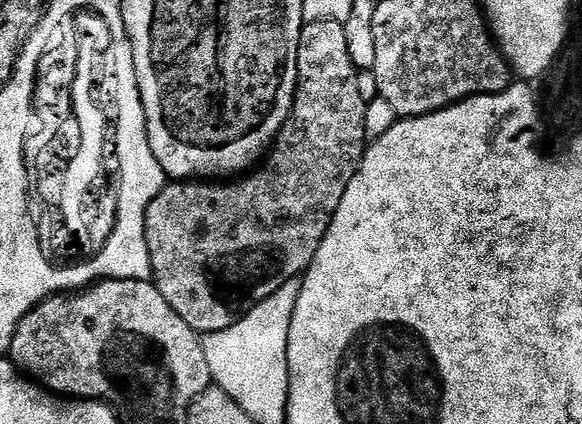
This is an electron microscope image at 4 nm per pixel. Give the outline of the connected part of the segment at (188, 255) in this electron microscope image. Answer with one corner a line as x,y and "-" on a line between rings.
324,20
303,23
298,47
298,88
294,92
294,105
260,166
233,182
170,182
160,190
160,194
156,194
156,198
152,198
146,214
146,241
152,262
152,282
160,290
160,294
164,294
164,302
168,302
172,310
176,310
176,314
180,314
180,318
184,318
184,322
192,326
194,332
207,334
228,330
238,320
243,320
257,304
276,294
286,282
299,279
310,269
311,262
316,258
316,250
320,250
320,242
324,242
324,234
328,234
328,226
336,210
340,210
340,198
344,198
344,190
348,190
348,182
352,182
356,170
362,165
368,147
366,134
368,100
367,97
362,97
358,76
360,70
349,57
342,22

